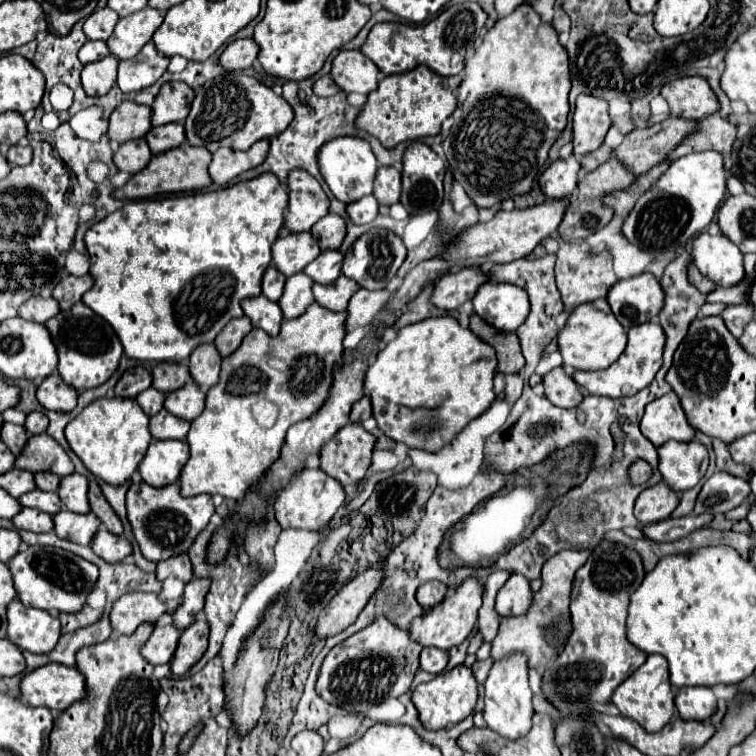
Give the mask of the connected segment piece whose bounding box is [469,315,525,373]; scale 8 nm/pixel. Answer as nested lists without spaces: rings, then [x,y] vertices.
[[[471,315],[471,323],[469,329],[481,337],[485,343],[493,345],[497,351],[497,371],[503,373],[517,373],[523,365],[525,359],[521,355],[521,347],[519,347],[519,339],[515,333],[503,333],[499,329],[493,329],[491,325],[485,325],[485,321],[481,321],[481,317]]]

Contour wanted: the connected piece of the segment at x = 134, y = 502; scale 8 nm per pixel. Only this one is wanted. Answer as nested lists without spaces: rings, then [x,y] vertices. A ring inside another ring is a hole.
[[[145,481],[131,483],[127,491],[127,519],[131,523],[133,537],[149,561],[169,559],[181,553],[187,553],[201,529],[207,527],[211,515],[215,513],[213,501],[209,495],[201,497],[181,497],[181,489],[177,483],[165,487],[151,487]]]

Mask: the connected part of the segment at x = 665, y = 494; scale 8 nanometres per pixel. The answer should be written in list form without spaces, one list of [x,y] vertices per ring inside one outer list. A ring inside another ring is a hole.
[[[665,483],[647,487],[635,501],[635,517],[639,523],[649,525],[667,519],[679,505],[679,495]]]

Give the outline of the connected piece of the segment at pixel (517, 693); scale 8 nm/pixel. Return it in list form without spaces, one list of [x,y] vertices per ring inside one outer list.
[[[513,653],[509,657],[503,657],[501,661],[495,661],[489,677],[485,681],[485,721],[491,731],[499,733],[505,739],[521,739],[529,733],[531,729],[531,719],[533,719],[533,691],[529,687],[527,679],[527,657],[521,653]]]

